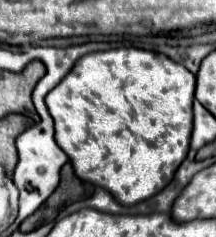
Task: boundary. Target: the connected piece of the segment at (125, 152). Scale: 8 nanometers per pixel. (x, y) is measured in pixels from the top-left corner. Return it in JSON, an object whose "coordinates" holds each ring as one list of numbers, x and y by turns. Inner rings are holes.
{"coordinates":[[121,47,81,57,71,73,45,97,45,103,57,125,55,141,67,153,75,175,107,189,123,205,133,205,159,193,187,157,193,129,193,91,195,75,167,55]]}

